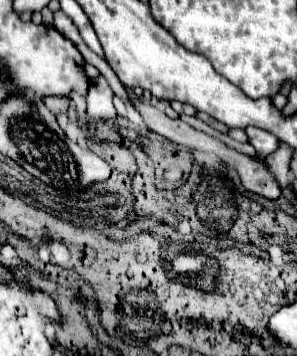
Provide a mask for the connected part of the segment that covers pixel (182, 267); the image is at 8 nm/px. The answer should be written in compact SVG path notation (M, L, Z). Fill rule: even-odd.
M179 253L173 261L173 269L177 273L199 273L203 269L203 261L199 255L189 255L189 253Z

